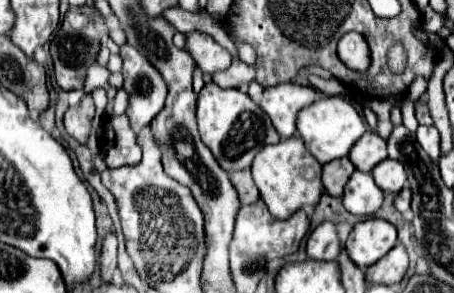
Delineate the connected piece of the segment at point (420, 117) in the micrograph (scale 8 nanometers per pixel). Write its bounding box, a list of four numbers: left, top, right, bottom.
[415,93,433,126]

